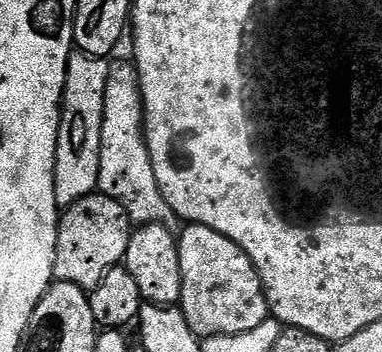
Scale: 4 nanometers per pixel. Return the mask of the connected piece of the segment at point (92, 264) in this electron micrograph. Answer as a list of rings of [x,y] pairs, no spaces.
[[[98,191],[90,193],[85,199],[77,199],[77,203],[68,205],[62,210],[59,219],[54,280],[73,283],[84,291],[95,289],[97,283],[105,279],[106,273],[126,258],[132,232],[133,222],[129,219],[125,207],[117,203],[117,199],[109,199],[104,193]]]

